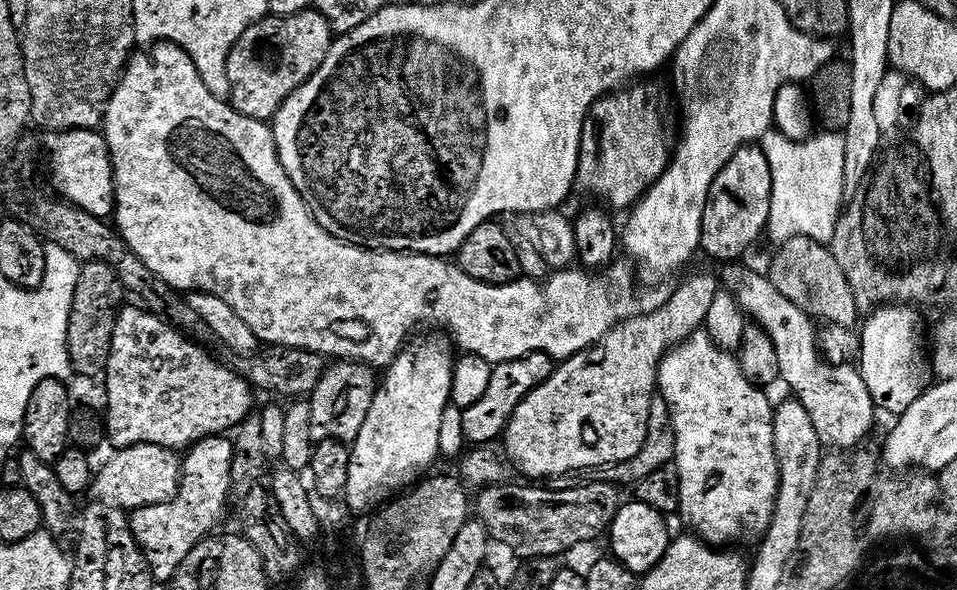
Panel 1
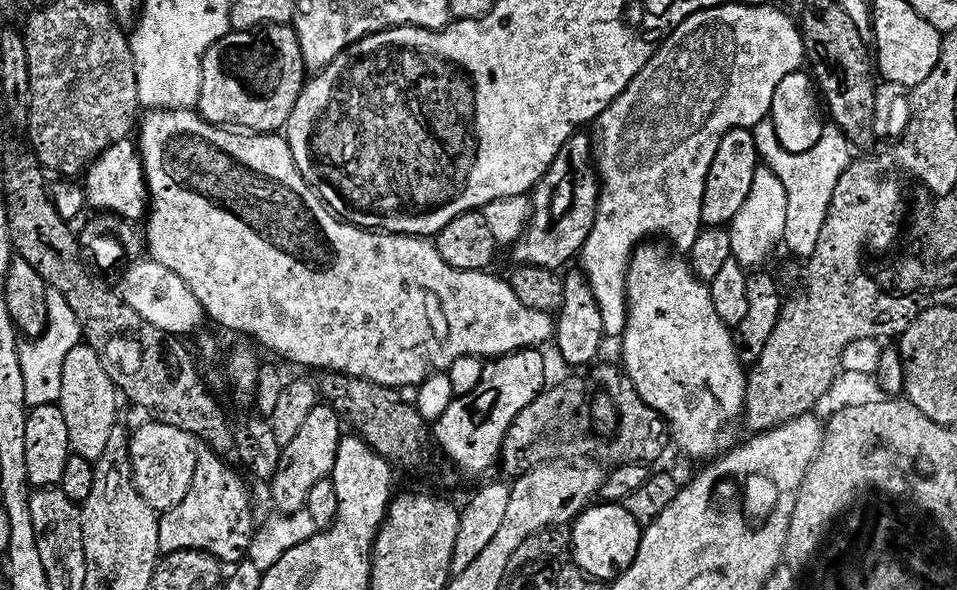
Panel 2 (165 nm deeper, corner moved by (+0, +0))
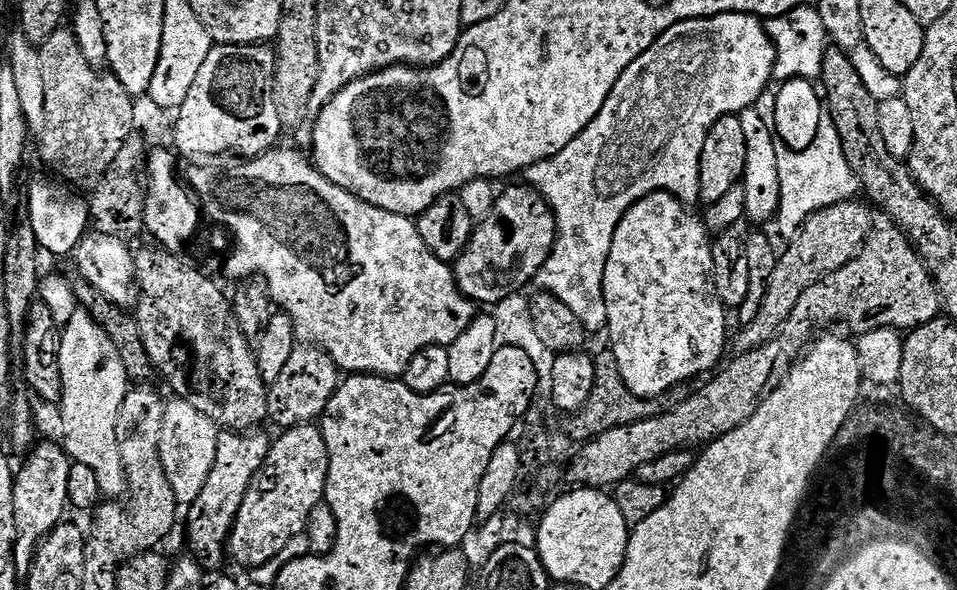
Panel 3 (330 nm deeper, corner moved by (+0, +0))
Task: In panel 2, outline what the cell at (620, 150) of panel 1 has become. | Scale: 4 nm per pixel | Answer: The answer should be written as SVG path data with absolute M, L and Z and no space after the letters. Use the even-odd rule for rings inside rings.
M577 134L568 139L548 173L531 193L531 223L510 252L517 265L560 270L563 264L583 253L586 238L590 238L590 232L594 230L602 187L594 171L593 137L591 140L584 135Z

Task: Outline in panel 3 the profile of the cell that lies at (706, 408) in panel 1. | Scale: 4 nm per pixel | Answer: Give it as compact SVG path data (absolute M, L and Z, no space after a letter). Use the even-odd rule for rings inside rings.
M651 192L646 198L639 200L624 215L618 230L614 234L614 242L610 246L610 254L604 271L604 305L608 311L606 332L612 335L611 351L620 352L620 362L618 364L624 364L624 375L622 376L628 376L625 386L632 384L632 388L636 388L636 394L638 392L657 392L659 396L664 396L660 388L665 388L668 393L671 393L676 390L679 384L684 384L687 380L702 375L703 372L709 371L708 373L711 373L725 359L724 343L727 340L729 343L730 332L728 336L728 320L724 317L724 314L726 314L725 304L716 296L710 275L713 241L710 239L708 229L704 227L703 219L699 215L691 216L687 211L691 212L671 192Z

